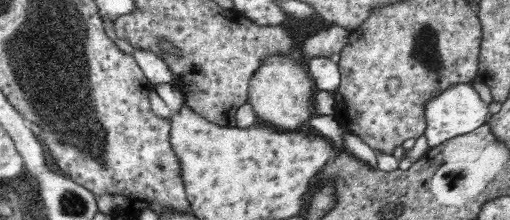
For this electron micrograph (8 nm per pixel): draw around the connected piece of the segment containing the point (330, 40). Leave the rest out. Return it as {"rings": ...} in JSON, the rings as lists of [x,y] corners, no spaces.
{"rings":[[[333,25],[327,30],[315,34],[305,41],[303,52],[307,57],[328,57],[330,52],[338,53],[350,42],[349,36],[355,29]]]}

